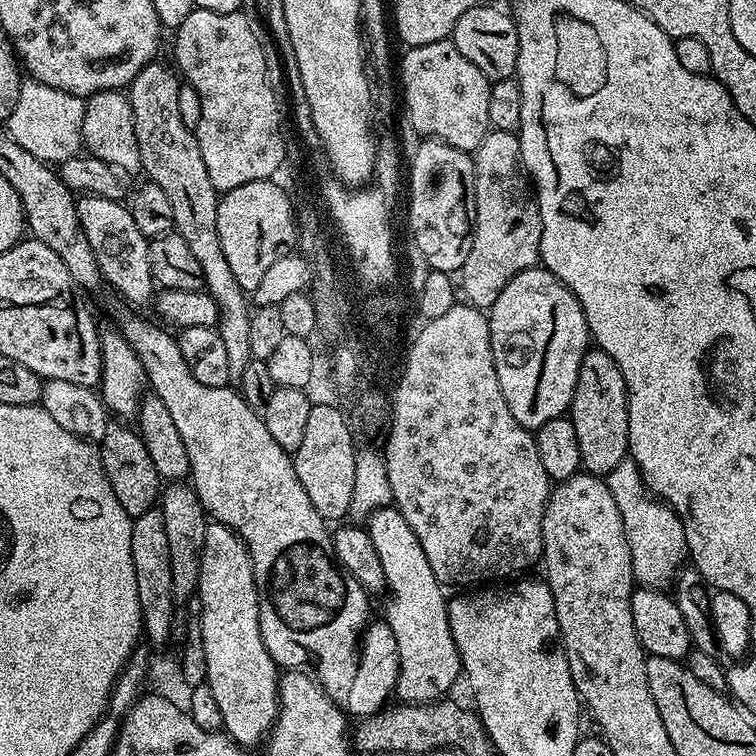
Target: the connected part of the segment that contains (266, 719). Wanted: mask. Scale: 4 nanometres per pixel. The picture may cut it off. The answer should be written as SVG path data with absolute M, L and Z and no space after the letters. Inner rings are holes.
M209 542L202 550L200 567L200 625L202 626L202 646L206 646L206 666L208 667L207 683L214 690L214 698L222 710L223 731L241 746L259 745L272 731L276 714L280 711L280 677L270 650L262 638L258 610L260 595L256 589L256 575L252 569L252 559L248 551L240 552L232 544L215 544ZM240 560L240 572L232 572Z

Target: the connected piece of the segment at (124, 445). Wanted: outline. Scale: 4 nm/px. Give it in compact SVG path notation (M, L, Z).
M109 422L106 434L98 441L100 461L104 467L106 478L126 514L133 518L146 514L146 510L157 507L162 495L162 481L158 470L154 470L154 462L150 458L150 450L146 450L144 440L135 427L127 428L124 422Z

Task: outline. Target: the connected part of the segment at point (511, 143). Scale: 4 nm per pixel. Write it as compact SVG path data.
M492 128L482 146L474 153L474 174L476 175L476 225L472 227L472 249L466 254L464 267L458 273L458 286L465 290L467 303L473 308L487 310L502 294L506 282L527 268L540 264L540 243L542 242L542 218L536 205L533 185L520 162L520 138L515 132Z

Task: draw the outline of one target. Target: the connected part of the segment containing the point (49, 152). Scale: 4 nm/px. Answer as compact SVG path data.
M28 78L21 83L18 102L8 116L6 127L14 142L18 142L18 146L30 150L30 154L40 160L56 166L81 151L84 143L84 101L83 96L75 96L66 90L56 90L54 86L46 86Z

